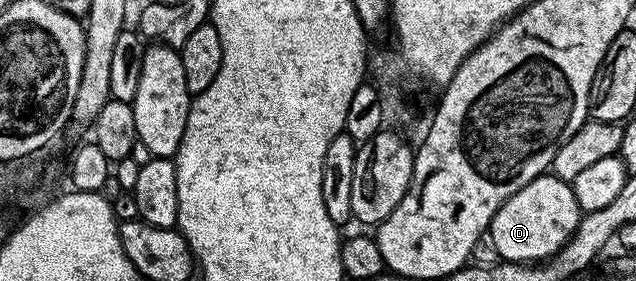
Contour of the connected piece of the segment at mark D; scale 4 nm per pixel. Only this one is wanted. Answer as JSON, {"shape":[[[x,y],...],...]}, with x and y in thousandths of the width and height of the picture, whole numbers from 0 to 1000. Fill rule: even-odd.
{"shape":[[[857,616],[847,623],[833,658],[814,673],[777,758],[770,811],[774,879],[788,925],[800,936],[835,936],[860,929],[876,907],[899,851],[909,815],[915,754],[892,637]]]}

